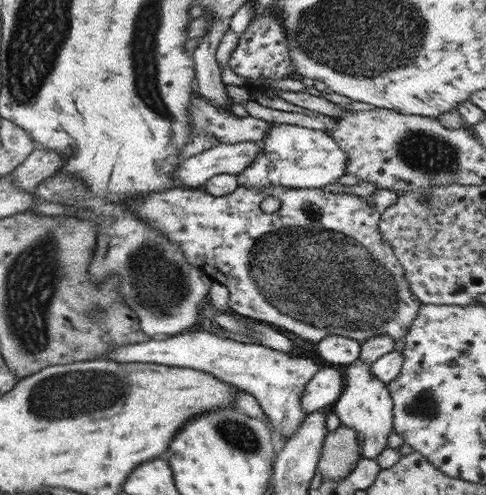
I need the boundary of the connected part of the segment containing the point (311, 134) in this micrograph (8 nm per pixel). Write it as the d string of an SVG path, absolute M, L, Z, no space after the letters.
M290 124L269 126L267 136L256 141L261 147L257 158L237 174L237 182L247 187L267 187L269 185L294 189L316 189L333 184L345 174L347 157L345 152L325 132Z

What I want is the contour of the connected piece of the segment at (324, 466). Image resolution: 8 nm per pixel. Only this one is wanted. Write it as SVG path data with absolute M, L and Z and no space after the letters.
M339 425L335 430L328 432L323 437L321 454L317 459L317 470L321 473L322 479L339 479L345 477L353 469L358 459L359 434L357 431Z

